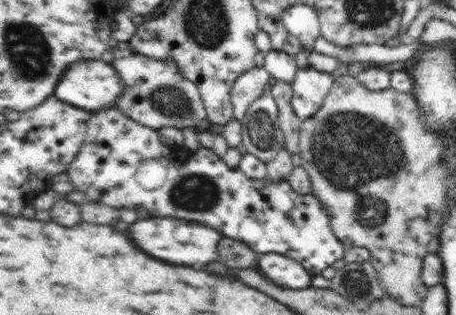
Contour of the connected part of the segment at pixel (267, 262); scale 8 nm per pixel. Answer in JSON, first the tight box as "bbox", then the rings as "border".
{"bbox":[258,252,310,290],"border":[[[268,252],[258,255],[261,272],[271,278],[275,284],[287,286],[291,290],[304,289],[310,286],[310,275],[299,262],[281,253]]]}

